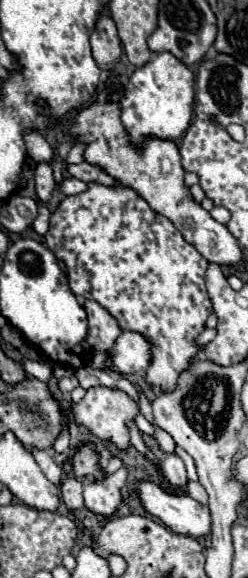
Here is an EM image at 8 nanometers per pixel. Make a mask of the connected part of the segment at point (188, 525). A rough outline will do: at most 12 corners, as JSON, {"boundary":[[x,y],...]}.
{"boundary":[[150,480],[136,496],[176,534],[211,533],[208,506],[168,494]]}

